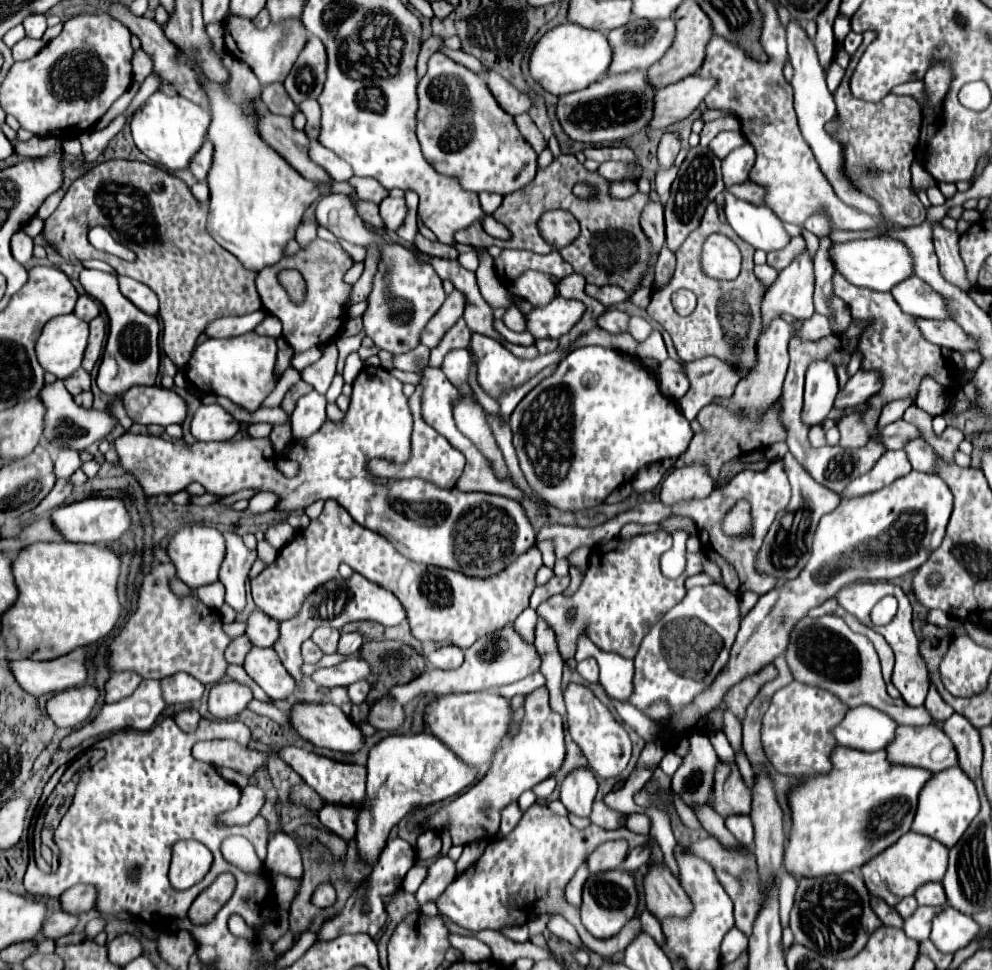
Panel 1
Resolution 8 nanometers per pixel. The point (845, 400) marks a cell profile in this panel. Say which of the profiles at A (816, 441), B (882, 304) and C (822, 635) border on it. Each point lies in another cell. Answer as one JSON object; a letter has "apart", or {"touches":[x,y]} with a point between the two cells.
{"A":"apart","B":{"touches":[882,380]},"C":"apart"}

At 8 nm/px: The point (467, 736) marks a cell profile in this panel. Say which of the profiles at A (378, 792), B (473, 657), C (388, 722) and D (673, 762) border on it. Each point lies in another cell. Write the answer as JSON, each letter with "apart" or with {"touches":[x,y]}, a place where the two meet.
{"A":{"touches":[452,751]},"B":{"touches":[467,693]},"C":"apart","D":"apart"}

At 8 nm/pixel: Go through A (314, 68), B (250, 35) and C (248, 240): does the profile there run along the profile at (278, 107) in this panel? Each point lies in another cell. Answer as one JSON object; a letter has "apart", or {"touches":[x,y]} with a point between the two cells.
{"A":{"touches":[289,95]},"B":{"touches":[272,83]},"C":{"touches":[261,98]}}

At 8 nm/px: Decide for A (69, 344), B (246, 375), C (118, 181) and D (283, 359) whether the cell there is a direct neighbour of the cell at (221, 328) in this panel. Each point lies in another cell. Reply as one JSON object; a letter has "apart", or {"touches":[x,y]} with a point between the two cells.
{"A":"apart","B":{"touches":[231,336]},"C":{"touches":[231,316]},"D":"apart"}

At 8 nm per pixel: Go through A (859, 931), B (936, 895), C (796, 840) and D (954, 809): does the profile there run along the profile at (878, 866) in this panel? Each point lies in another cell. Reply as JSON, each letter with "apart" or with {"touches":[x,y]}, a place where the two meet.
{"A":{"touches":[867,887]},"B":{"touches":[925,883]},"C":{"touches":[885,849]},"D":{"touches":[931,837]}}

